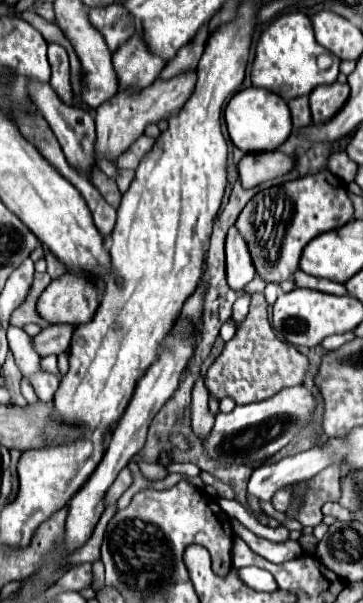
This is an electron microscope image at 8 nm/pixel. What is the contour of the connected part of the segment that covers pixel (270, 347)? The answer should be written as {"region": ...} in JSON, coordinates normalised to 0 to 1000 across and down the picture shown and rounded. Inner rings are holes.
{"region":[[[697,486],[686,519],[669,536],[658,536],[647,559],[620,569],[609,589],[570,612],[565,642],[598,662],[636,658],[653,672],[680,672],[691,665],[725,665],[785,642],[829,638],[846,609],[846,589],[824,585],[802,569],[769,566],[758,559],[752,542],[736,529],[736,499],[725,486]]]}

